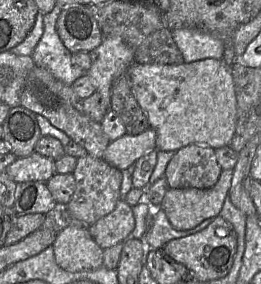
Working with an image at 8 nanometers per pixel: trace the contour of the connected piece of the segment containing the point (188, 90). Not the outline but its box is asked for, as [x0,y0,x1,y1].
[127,58,237,152]

